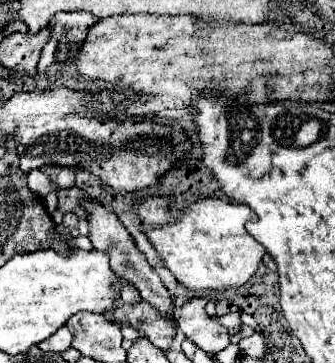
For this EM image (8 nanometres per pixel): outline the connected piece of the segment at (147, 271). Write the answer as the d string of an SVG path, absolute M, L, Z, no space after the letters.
M83 197L79 201L79 205L87 211L87 221L89 221L89 239L93 243L95 249L101 249L101 251L107 251L111 255L111 269L119 275L119 277L125 277L125 281L129 281L131 285L137 287L139 295L143 301L147 301L149 305L153 305L163 317L173 317L173 299L167 291L167 287L163 285L161 277L157 275L157 271L149 265L145 253L141 253L129 231L123 227L123 223L117 219L117 215L113 211L109 211L107 207L103 207L97 199L91 199L91 197Z

